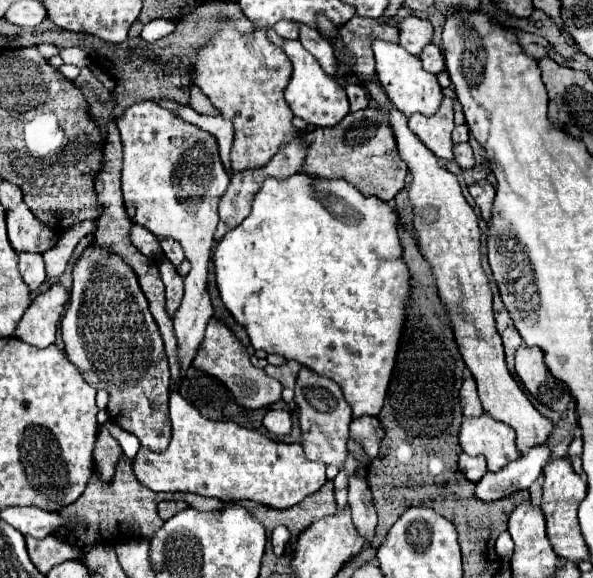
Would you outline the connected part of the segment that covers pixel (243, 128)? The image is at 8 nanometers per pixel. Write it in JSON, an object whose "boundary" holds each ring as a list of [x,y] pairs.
{"boundary":[[[222,22],[212,42],[198,50],[196,86],[220,110],[222,118],[234,124],[234,142],[230,150],[232,170],[262,168],[278,150],[290,142],[298,128],[292,126],[292,110],[284,100],[284,90],[292,76],[288,56],[266,38],[266,30],[254,28],[252,34],[240,34],[232,22]]]}

